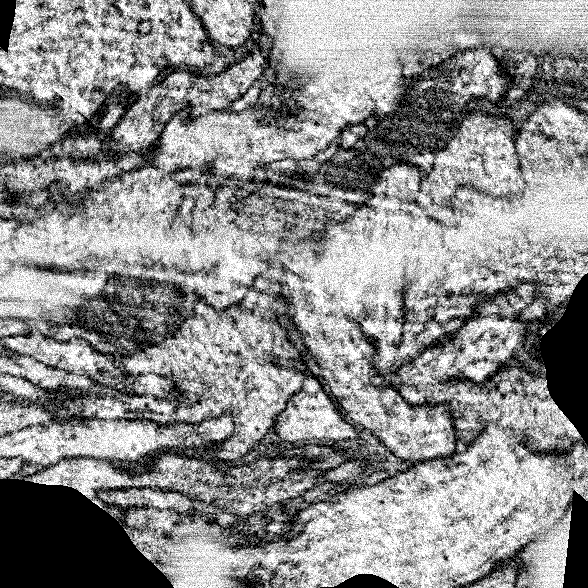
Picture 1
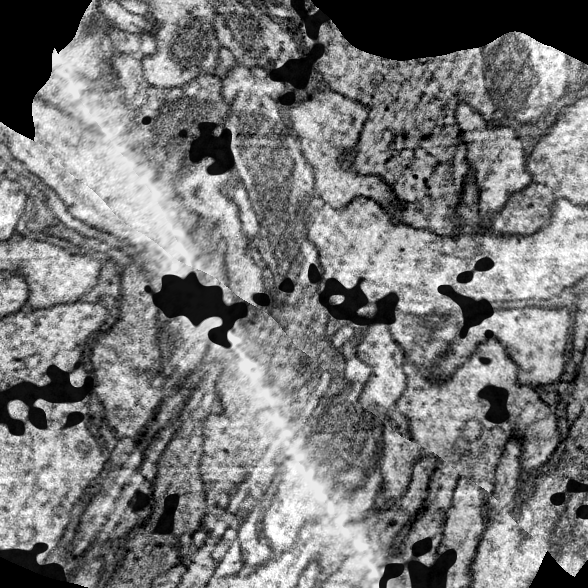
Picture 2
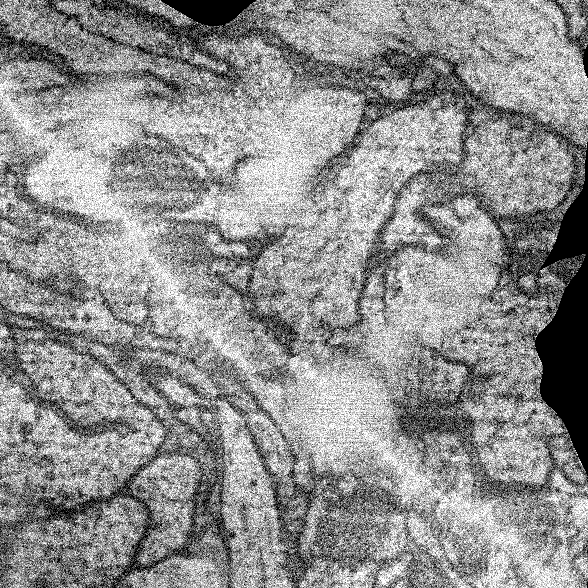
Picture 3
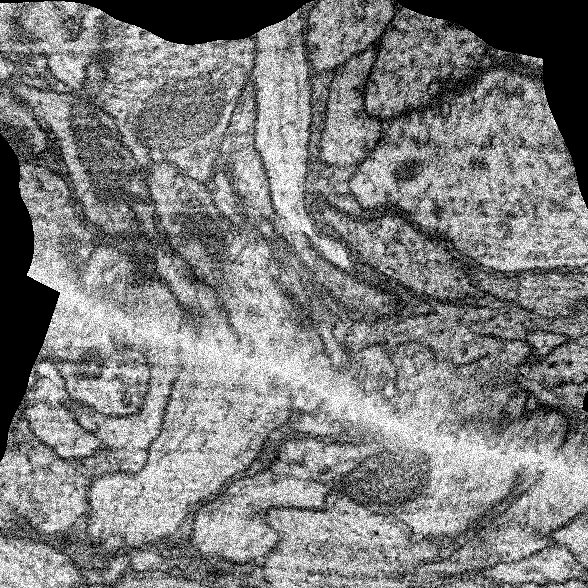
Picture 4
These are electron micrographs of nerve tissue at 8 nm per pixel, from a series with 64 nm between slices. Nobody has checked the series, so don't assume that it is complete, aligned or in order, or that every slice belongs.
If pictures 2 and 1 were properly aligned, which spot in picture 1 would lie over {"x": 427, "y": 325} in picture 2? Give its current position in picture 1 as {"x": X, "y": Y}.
{"x": 279, "y": 320}

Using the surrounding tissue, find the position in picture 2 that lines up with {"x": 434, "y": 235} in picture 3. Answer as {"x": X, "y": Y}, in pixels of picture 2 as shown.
{"x": 478, "y": 183}

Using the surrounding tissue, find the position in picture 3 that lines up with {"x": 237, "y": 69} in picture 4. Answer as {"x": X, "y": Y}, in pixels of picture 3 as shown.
{"x": 307, "y": 569}

